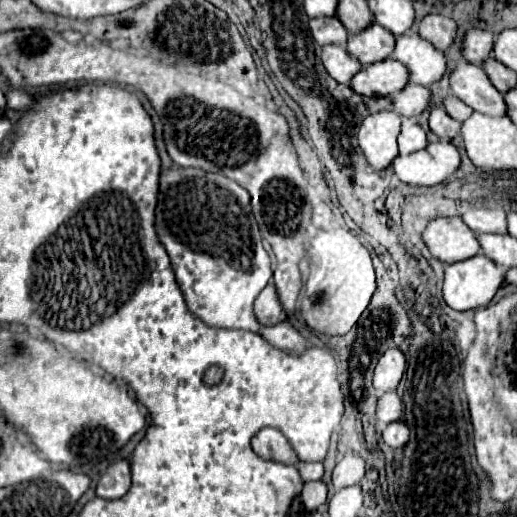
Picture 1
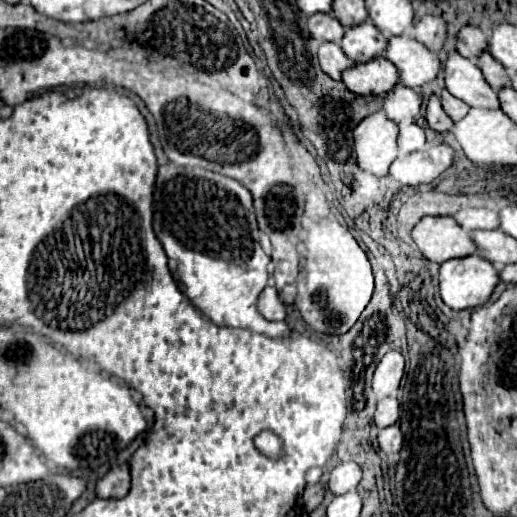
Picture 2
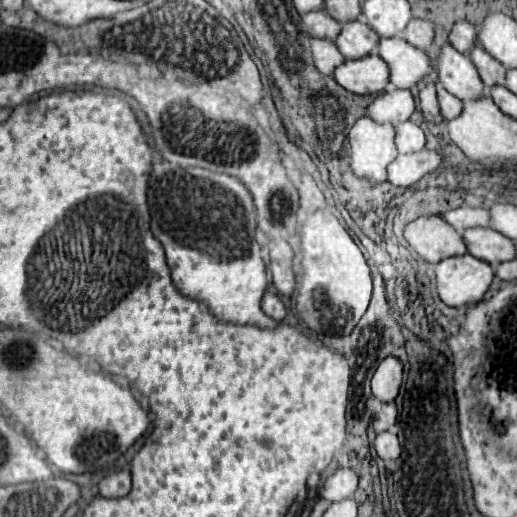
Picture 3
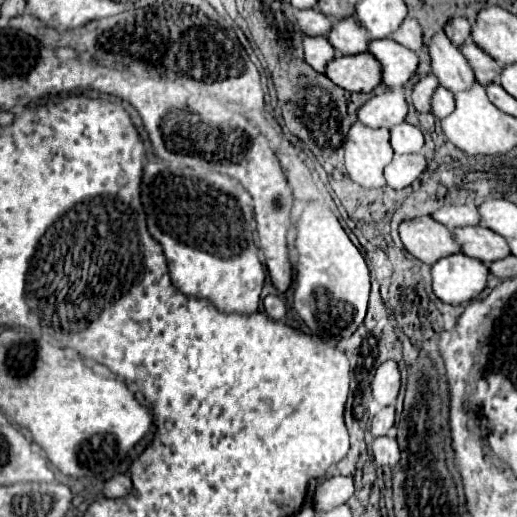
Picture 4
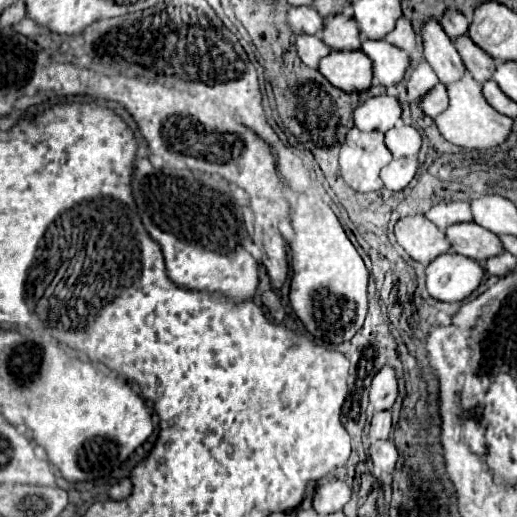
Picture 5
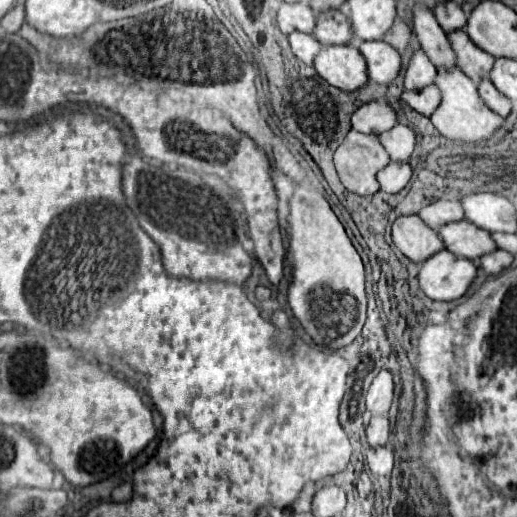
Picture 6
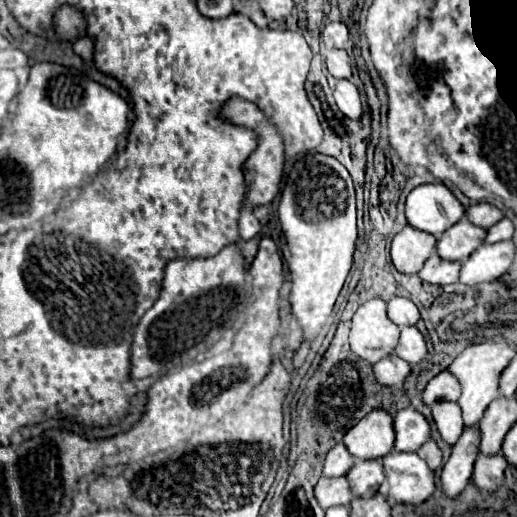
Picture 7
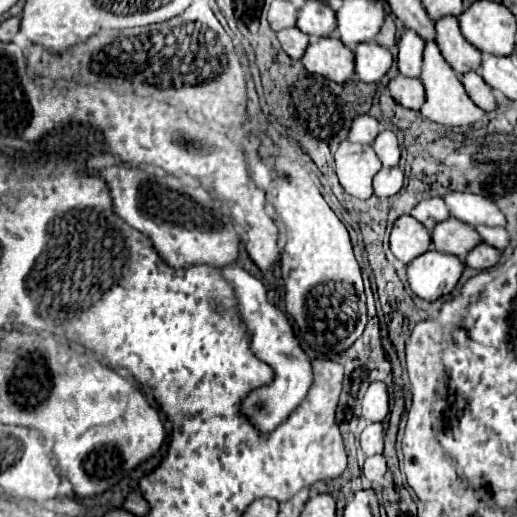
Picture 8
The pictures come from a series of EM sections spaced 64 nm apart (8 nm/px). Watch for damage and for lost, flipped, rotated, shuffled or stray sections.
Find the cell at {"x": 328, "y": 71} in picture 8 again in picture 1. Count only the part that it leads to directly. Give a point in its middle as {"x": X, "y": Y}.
{"x": 388, "y": 77}

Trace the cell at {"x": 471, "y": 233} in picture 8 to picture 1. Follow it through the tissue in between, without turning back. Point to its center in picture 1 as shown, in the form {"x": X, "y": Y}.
{"x": 507, "y": 252}

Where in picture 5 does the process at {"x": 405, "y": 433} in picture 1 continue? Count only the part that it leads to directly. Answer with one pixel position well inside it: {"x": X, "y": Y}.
{"x": 384, "y": 455}

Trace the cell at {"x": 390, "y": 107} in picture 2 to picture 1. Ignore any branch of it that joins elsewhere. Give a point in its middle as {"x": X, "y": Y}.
{"x": 412, "y": 101}

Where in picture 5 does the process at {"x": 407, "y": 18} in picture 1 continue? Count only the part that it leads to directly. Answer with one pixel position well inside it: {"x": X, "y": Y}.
{"x": 376, "y": 16}

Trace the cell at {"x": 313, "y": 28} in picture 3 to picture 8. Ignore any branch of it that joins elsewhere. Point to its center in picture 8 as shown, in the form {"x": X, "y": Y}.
{"x": 283, "y": 14}

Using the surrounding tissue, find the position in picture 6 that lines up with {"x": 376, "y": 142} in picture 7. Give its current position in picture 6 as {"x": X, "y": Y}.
{"x": 397, "y": 350}

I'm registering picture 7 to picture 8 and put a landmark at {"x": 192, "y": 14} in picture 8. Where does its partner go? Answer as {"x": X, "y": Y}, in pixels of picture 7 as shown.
{"x": 238, "y": 511}

